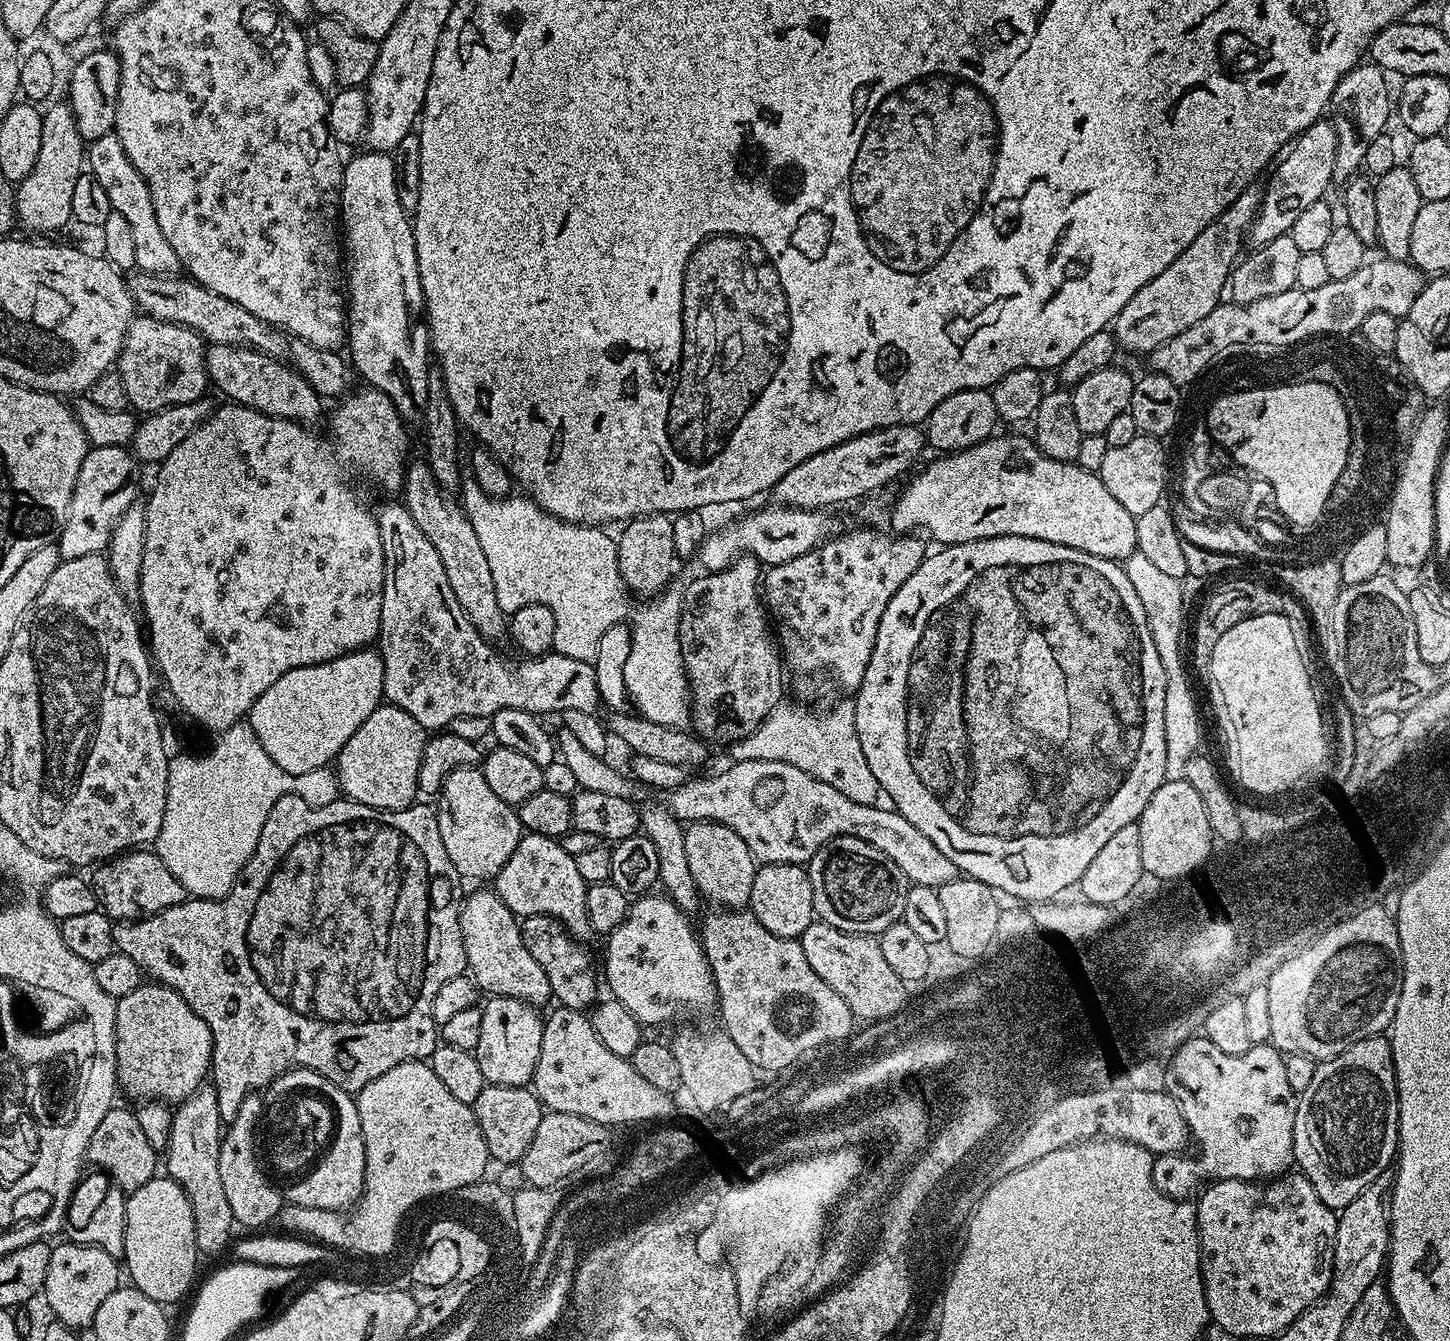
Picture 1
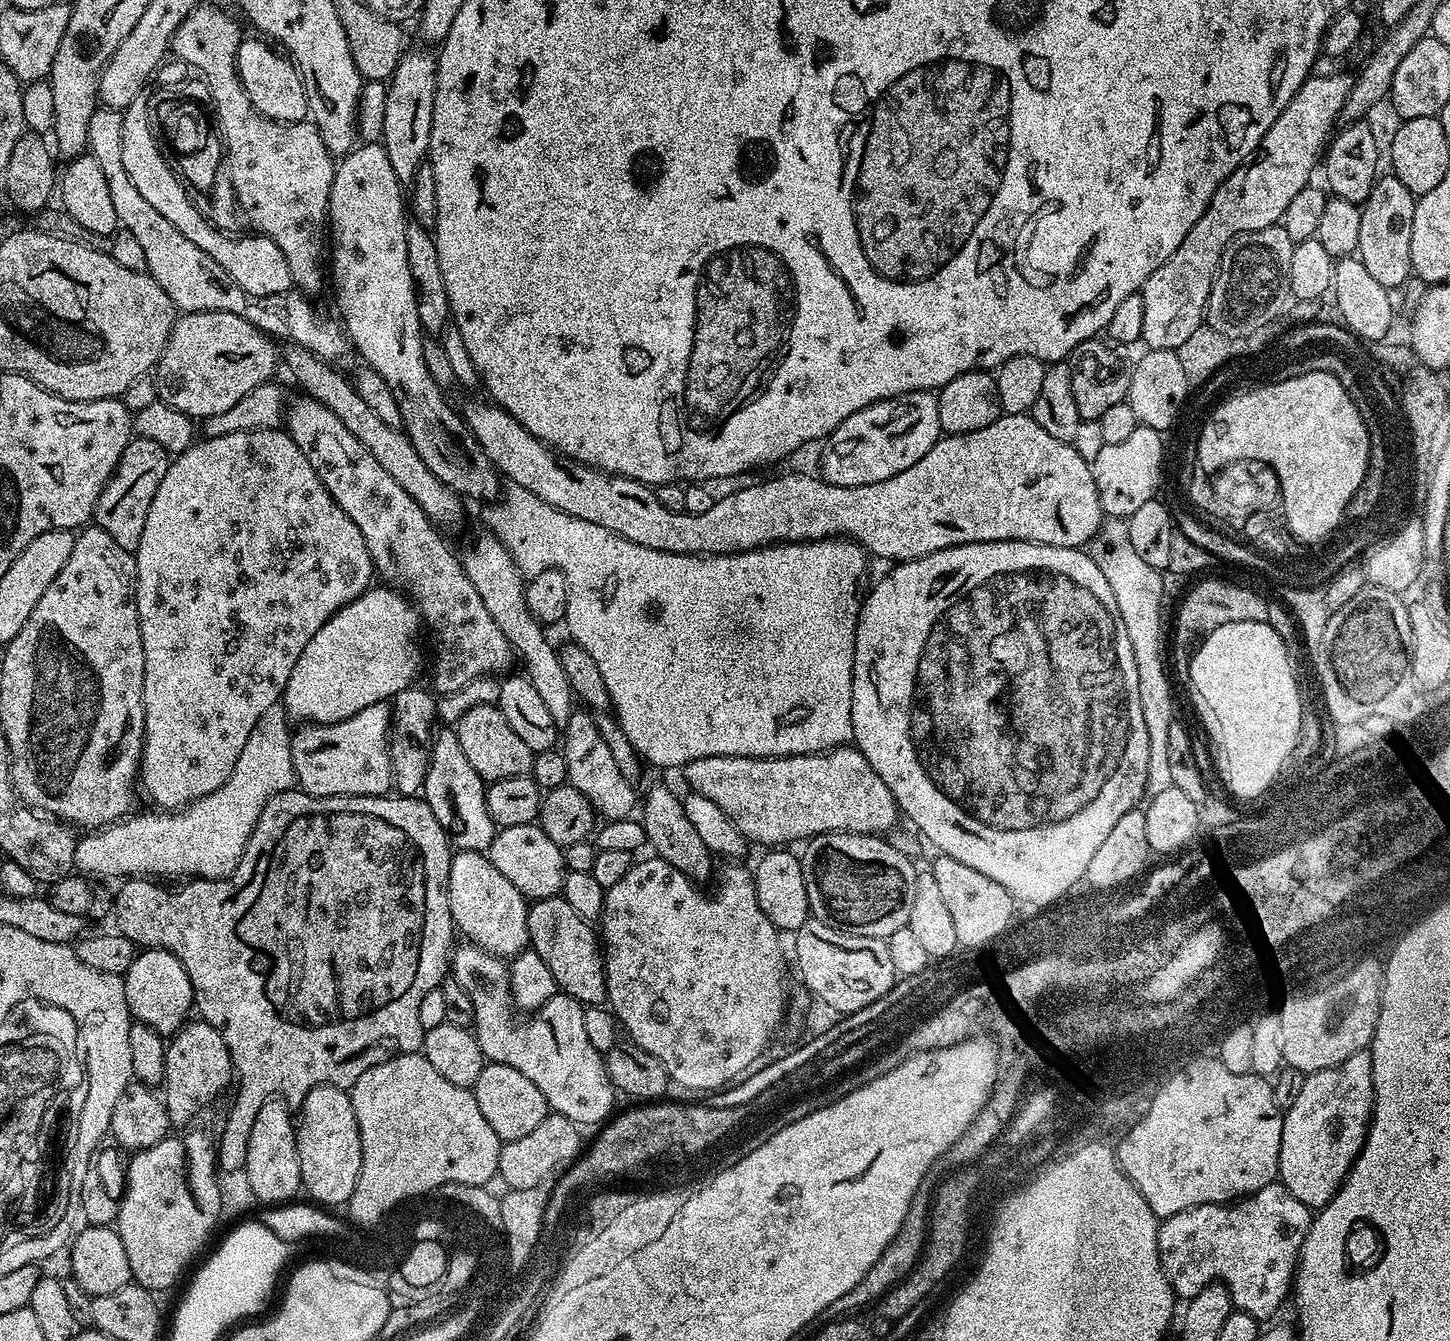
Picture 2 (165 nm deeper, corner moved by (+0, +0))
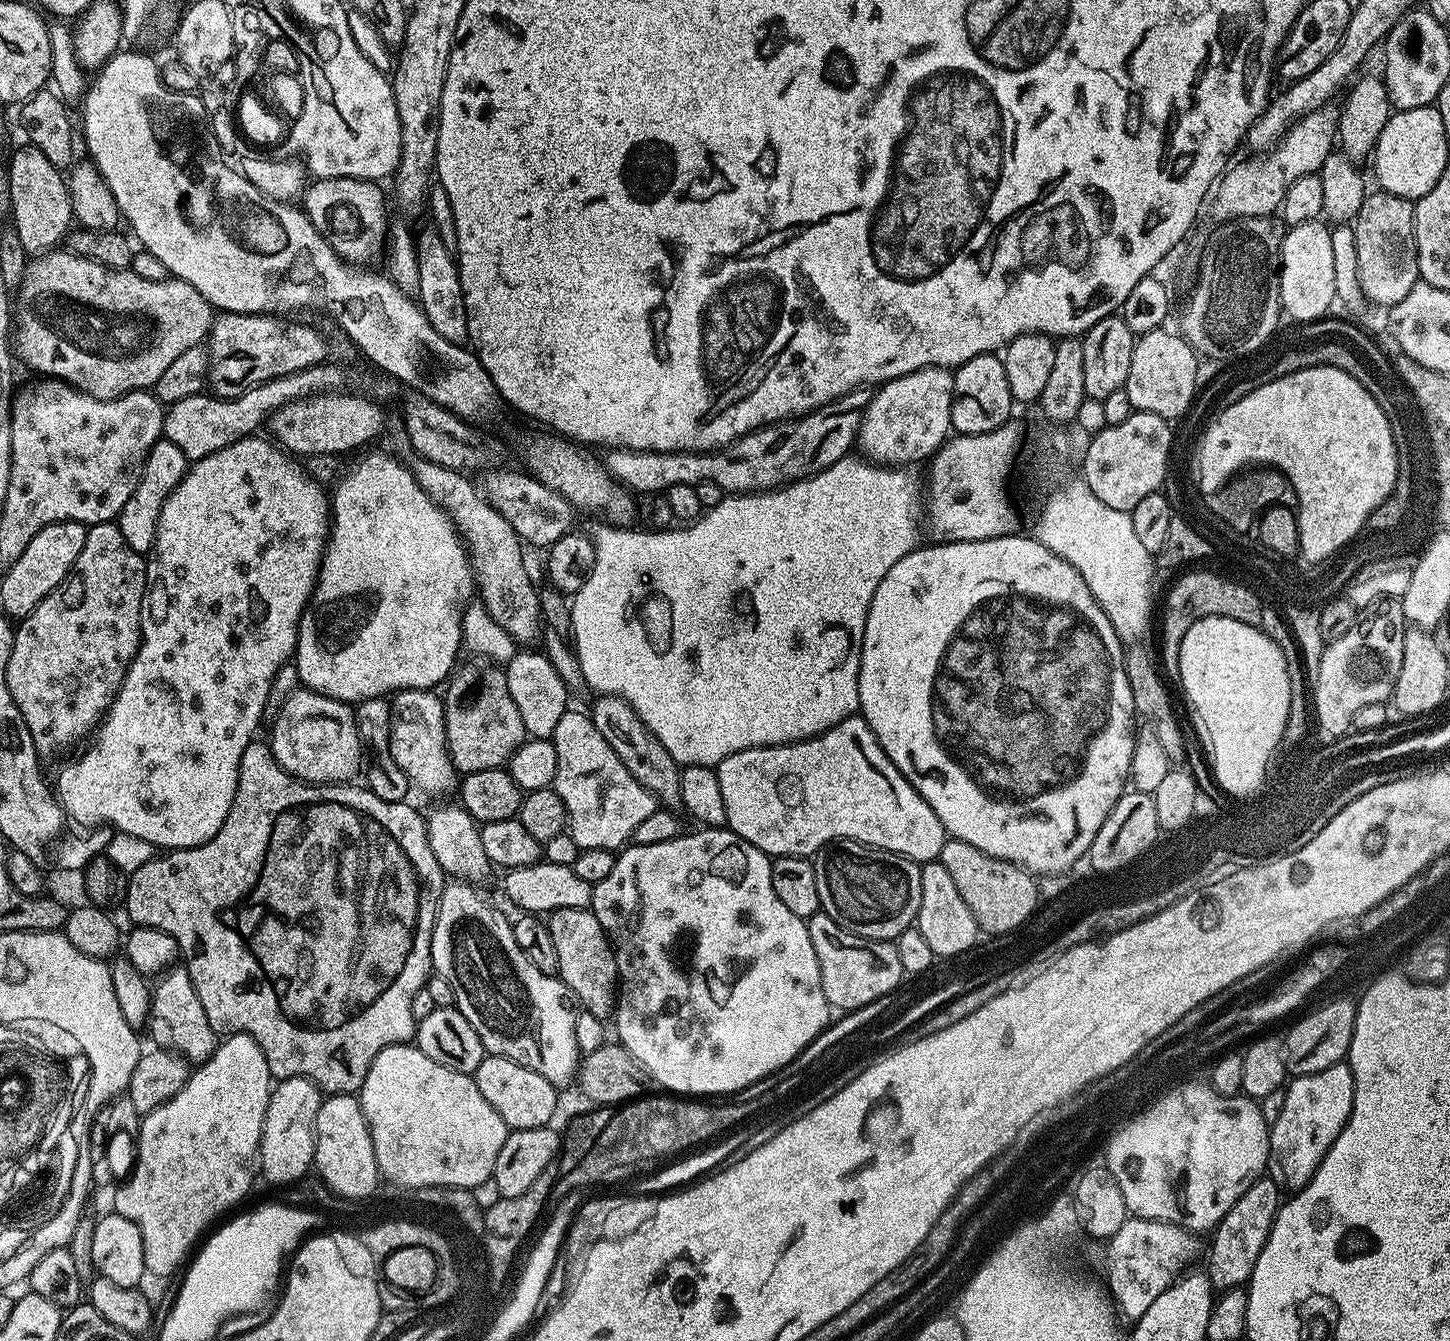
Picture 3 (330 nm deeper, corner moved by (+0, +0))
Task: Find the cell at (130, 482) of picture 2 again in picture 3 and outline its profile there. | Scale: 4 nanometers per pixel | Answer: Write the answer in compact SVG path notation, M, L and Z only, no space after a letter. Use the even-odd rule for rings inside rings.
M162 438L152 447L144 463L142 478L138 482L134 494L130 494L130 502L126 502L126 506L122 506L118 517L122 538L126 538L130 550L148 554L155 549L158 518L162 514L162 506L166 502L166 498L170 498L170 494L182 482L189 467L190 461L186 458L186 454L182 454L182 450L178 450L178 446L174 446L174 442Z

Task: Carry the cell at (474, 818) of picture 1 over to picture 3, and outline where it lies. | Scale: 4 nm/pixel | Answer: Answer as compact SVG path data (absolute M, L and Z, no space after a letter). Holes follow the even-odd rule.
M401 688L390 700L390 734L388 735L387 755L394 758L398 770L402 770L413 785L424 792L444 792L457 779L456 767L448 757L448 743L444 730L444 701L430 688Z

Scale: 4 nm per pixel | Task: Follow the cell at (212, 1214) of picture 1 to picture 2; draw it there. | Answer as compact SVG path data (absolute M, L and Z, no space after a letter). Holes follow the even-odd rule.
M202 1019L185 1023L179 1032L167 1041L165 1072L162 1083L162 1099L168 1114L168 1123L173 1129L184 1130L199 1112L204 1112L234 1080L230 1050L222 1042L222 1034Z

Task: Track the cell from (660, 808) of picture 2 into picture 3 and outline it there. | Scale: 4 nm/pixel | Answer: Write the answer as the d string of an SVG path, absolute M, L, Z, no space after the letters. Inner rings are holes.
M603 694L597 695L595 699L591 701L590 717L594 726L598 726L598 734L602 734L606 742L610 742L610 747L614 749L614 754L618 754L618 758L622 758L626 770L630 770L630 774L634 774L634 778L638 778L638 782L642 782L642 786L646 786L646 790L650 790L663 807L669 810L679 809L681 765L670 758L666 746L662 746L662 742L654 738L650 726L646 726L646 722L638 718L630 702L626 702L621 696Z

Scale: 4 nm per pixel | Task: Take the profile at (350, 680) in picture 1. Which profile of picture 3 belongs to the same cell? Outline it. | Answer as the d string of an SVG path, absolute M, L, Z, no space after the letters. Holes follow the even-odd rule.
M379 451L362 457L353 466L352 472L346 473L337 482L336 489L331 489L330 531L324 546L324 554L320 557L320 575L315 588L312 589L308 605L304 607L304 612L300 615L300 632L296 636L294 663L300 675L301 685L311 692L345 702L384 698L389 694L399 692L401 688L435 689L436 684L443 685L457 667L456 655L462 652L463 614L468 604L474 600L474 593L478 588L469 551L460 532L457 531L452 517L418 484L411 469L404 461L397 459L387 451Z

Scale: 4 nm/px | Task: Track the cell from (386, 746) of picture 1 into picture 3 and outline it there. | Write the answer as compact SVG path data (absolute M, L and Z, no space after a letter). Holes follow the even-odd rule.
M301 686L287 696L277 712L280 713L272 724L270 747L276 761L291 776L297 776L308 784L342 784L353 779L352 775L360 768L362 741L356 729L356 716L351 703L311 692Z

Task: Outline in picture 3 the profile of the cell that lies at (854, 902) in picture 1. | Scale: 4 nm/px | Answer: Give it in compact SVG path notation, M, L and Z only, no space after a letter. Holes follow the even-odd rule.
M842 840L827 844L814 857L818 878L818 898L823 912L842 930L867 940L895 941L905 930L917 923L922 902L921 865L905 856L893 852L883 852L880 848L870 848L856 840Z

